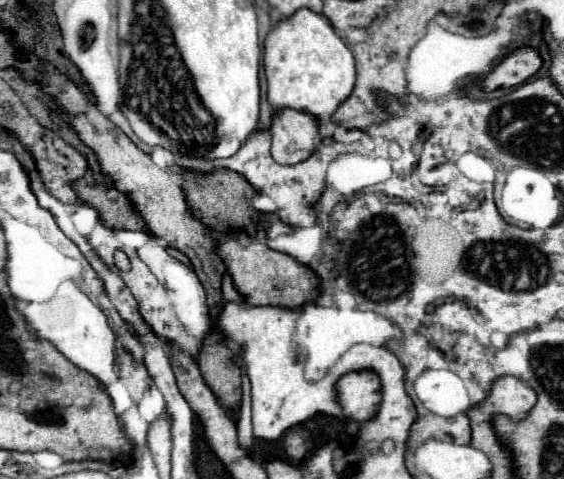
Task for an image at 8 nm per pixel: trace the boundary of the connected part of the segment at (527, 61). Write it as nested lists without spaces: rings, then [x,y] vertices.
[[[523,45],[507,53],[495,67],[489,71],[481,83],[483,91],[495,91],[499,87],[511,89],[525,83],[543,67],[543,57],[537,47]]]

